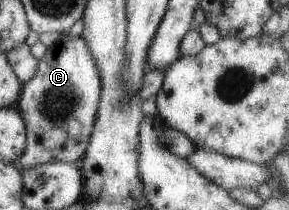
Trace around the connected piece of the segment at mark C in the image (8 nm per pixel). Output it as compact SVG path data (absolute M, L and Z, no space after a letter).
M69 32L62 34L59 41L50 45L46 55L40 59L34 78L23 85L17 108L24 119L28 139L24 155L17 162L18 168L20 170L28 169L32 165L47 163L54 159L75 163L78 159L83 158L94 131L96 117L98 117L100 93L102 93L100 69L90 53L90 47L86 45L86 39L74 37Z

